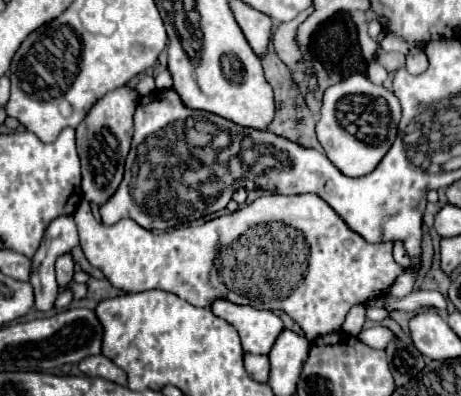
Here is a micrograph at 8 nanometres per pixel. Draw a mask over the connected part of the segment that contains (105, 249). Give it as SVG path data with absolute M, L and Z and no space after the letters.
M267 195L237 209L235 213L205 221L201 225L179 227L155 235L131 219L121 219L115 225L97 223L91 215L89 203L81 201L75 211L75 223L85 257L91 265L105 273L113 287L127 293L163 289L197 307L209 307L215 299L229 299L233 303L245 303L257 309L279 309L301 325L309 341L339 331L351 305L365 303L369 297L385 293L403 271L401 267L409 265L409 257L405 255L401 243L367 243L353 233L319 195Z

